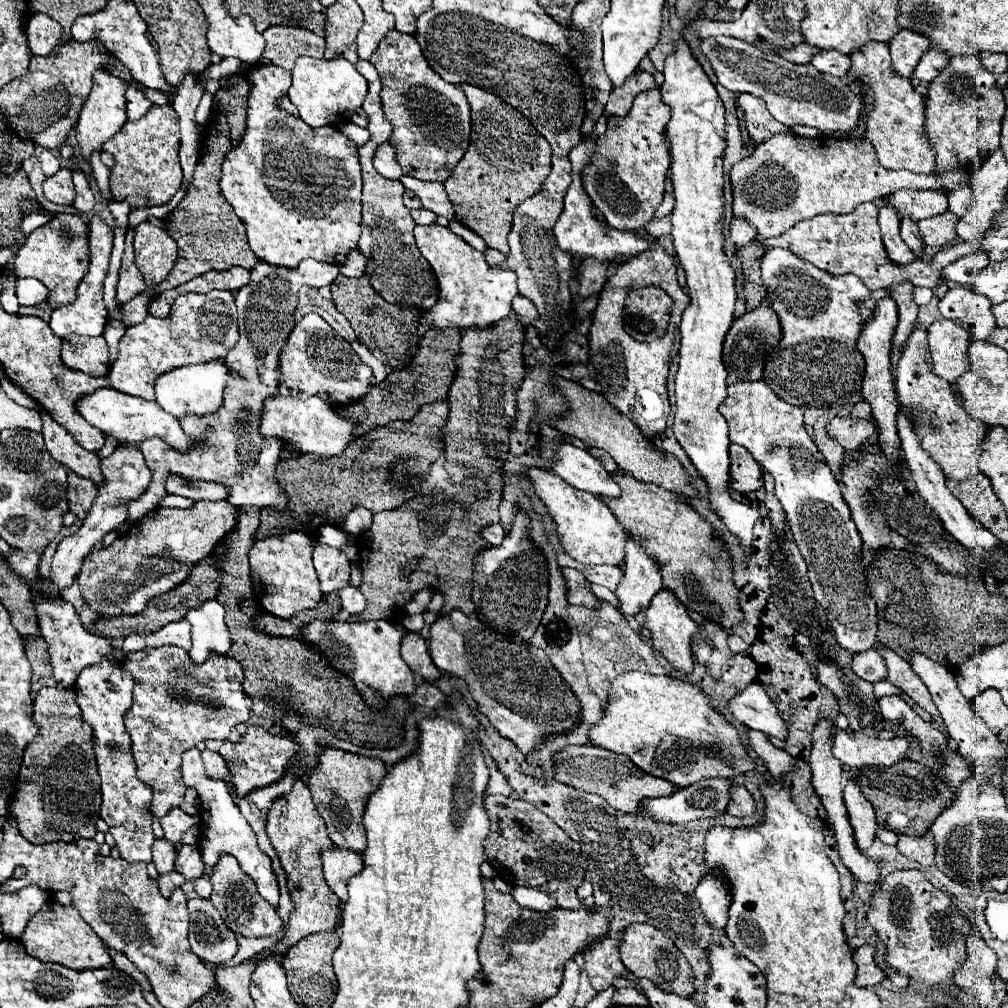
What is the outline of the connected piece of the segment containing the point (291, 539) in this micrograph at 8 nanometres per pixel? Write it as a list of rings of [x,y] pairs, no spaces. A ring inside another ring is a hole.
[[[303,531],[255,541],[249,551],[249,565],[257,603],[263,611],[273,613],[275,617],[291,619],[303,609],[313,609],[323,597],[318,576],[311,564],[311,539]]]

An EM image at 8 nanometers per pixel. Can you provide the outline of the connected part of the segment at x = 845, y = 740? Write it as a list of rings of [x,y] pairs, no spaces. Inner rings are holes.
[[[839,731],[833,741],[833,755],[839,757],[845,765],[855,769],[891,767],[907,759],[907,753],[909,753],[907,737],[873,739],[853,731]]]

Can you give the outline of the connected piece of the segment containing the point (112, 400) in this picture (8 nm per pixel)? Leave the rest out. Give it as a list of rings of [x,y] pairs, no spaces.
[[[97,389],[89,395],[83,395],[83,397],[79,397],[75,409],[79,411],[79,415],[87,423],[97,427],[105,435],[115,435],[121,443],[131,441],[133,445],[139,445],[147,437],[161,437],[177,451],[189,451],[195,445],[199,445],[183,433],[183,429],[179,425],[179,419],[169,415],[167,411],[163,411],[155,401],[145,401],[141,397],[131,397],[131,395],[119,393],[115,389]]]

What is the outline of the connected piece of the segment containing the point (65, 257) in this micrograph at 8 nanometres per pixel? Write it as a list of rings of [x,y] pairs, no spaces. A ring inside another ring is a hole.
[[[57,213],[47,225],[37,227],[31,239],[17,251],[13,273],[17,277],[35,277],[47,289],[47,303],[51,309],[69,305],[77,297],[77,287],[89,269],[89,227],[75,213]]]

